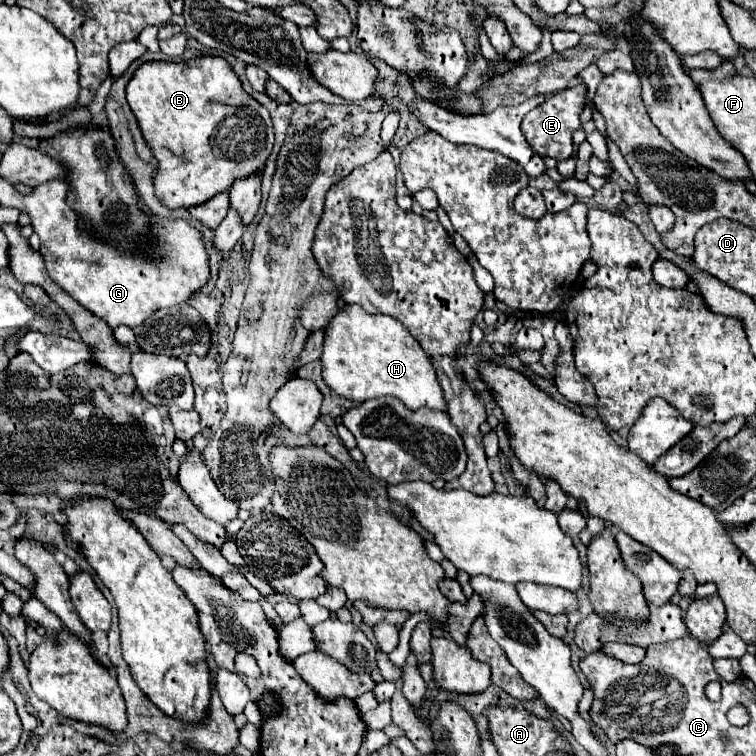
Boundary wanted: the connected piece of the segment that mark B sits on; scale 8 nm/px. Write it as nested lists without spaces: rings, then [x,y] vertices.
[[[199,56],[187,62],[145,62],[127,84],[127,102],[159,162],[153,180],[155,194],[171,210],[199,206],[215,194],[229,190],[235,178],[262,169],[271,154],[273,124],[267,108],[243,90],[229,62],[219,56]]]

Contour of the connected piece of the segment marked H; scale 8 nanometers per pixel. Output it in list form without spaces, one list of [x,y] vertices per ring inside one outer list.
[[[345,306],[325,326],[325,348],[321,354],[323,380],[331,390],[347,400],[365,402],[393,396],[407,408],[447,410],[447,402],[429,354],[409,334],[409,330],[387,314],[369,314],[361,306]]]

